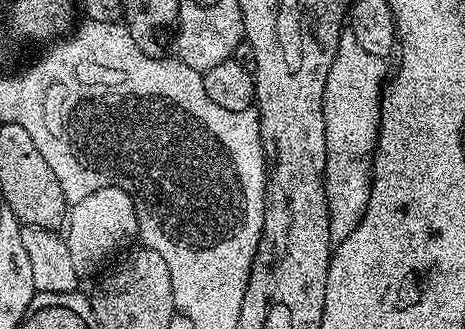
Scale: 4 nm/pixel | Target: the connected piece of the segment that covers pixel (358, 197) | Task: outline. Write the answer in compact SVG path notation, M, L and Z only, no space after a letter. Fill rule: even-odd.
M342 31L339 46L335 54L335 62L331 62L331 70L327 74L325 93L323 94L323 118L325 119L325 197L329 207L329 234L339 242L355 230L357 223L365 216L365 207L369 201L371 185L371 161L377 147L377 127L381 125L381 93L387 80L386 61L375 54L367 54L359 42L355 42L355 34Z

